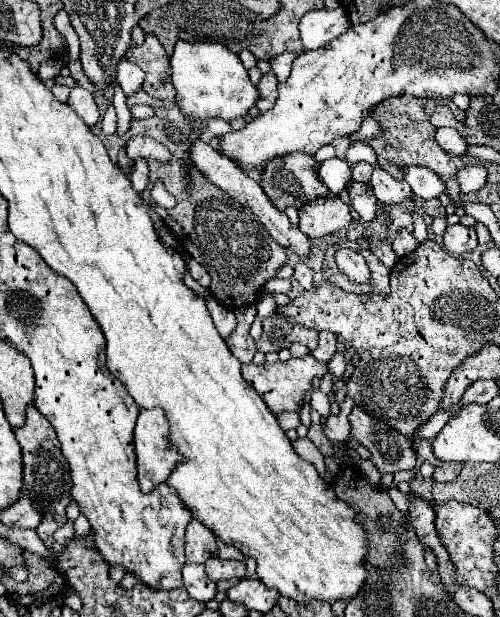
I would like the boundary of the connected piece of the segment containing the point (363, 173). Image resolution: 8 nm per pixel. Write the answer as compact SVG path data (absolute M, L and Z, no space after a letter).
M358 162L358 164L354 164L352 166L352 180L354 182L364 182L364 184L368 184L370 182L370 176L372 176L372 166L370 164L366 164L366 162Z

